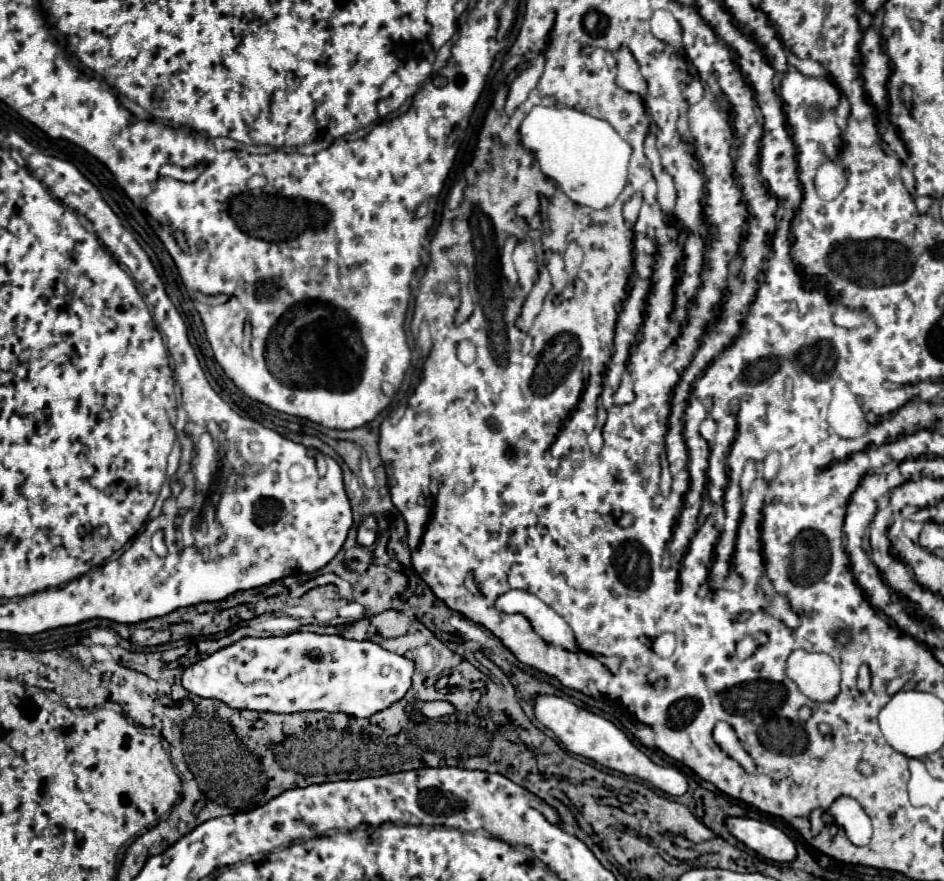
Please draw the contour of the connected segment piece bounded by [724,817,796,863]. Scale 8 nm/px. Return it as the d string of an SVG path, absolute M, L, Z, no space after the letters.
M726 817L724 823L740 843L758 855L764 855L768 861L792 863L796 859L796 847L792 839L778 827L746 817Z

